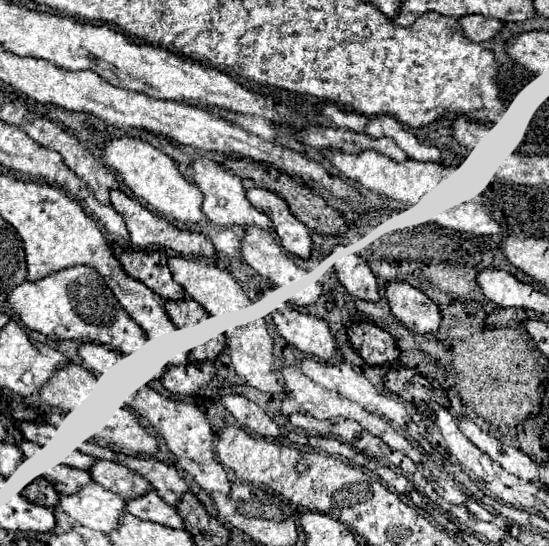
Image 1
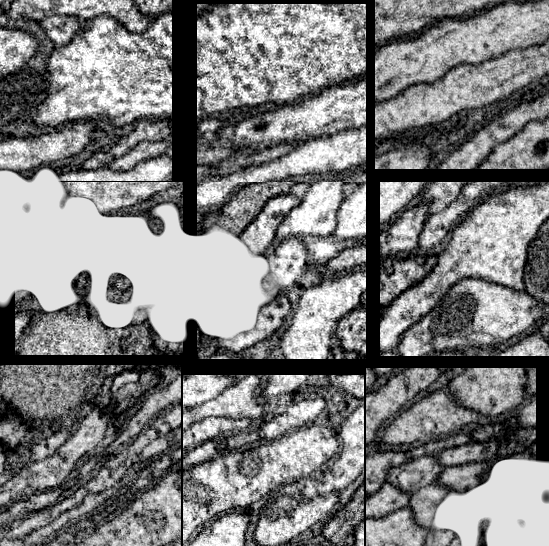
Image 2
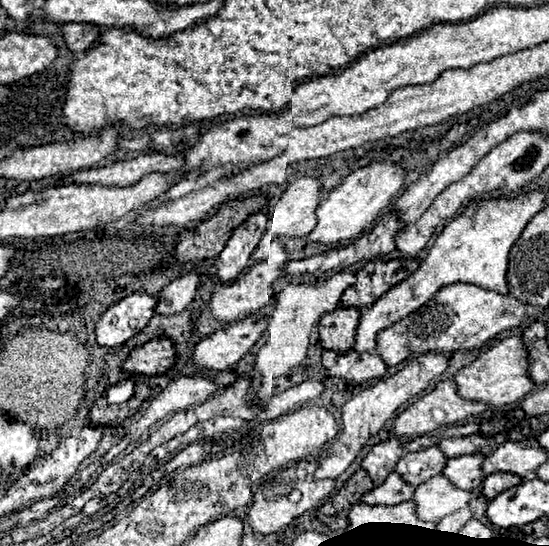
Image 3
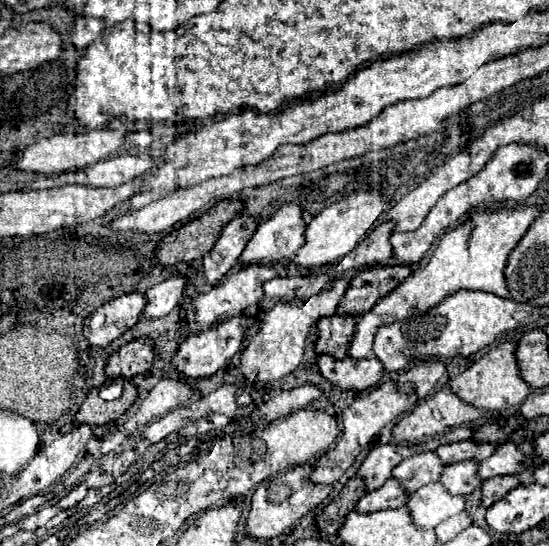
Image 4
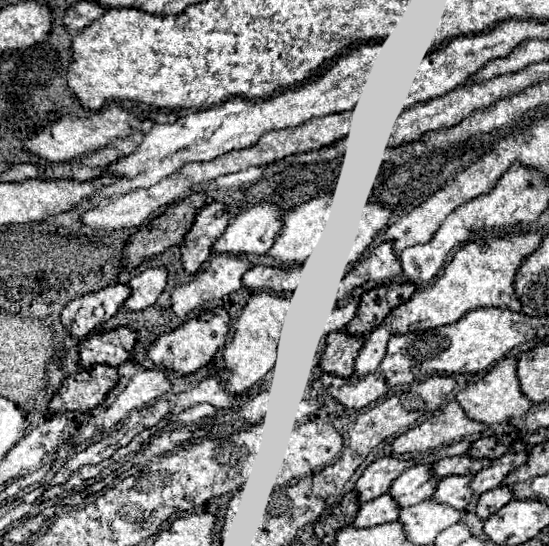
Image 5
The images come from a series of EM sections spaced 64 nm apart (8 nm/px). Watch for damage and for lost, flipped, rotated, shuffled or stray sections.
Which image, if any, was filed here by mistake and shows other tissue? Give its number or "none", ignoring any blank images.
none

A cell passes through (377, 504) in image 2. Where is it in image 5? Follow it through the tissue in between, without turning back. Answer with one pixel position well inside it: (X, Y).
(384, 510)

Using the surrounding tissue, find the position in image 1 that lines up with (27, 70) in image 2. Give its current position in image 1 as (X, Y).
(505, 65)

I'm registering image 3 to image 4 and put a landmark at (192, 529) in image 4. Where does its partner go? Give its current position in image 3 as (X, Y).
(188, 545)

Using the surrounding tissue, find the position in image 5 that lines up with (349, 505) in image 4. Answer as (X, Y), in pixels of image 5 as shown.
(354, 516)

